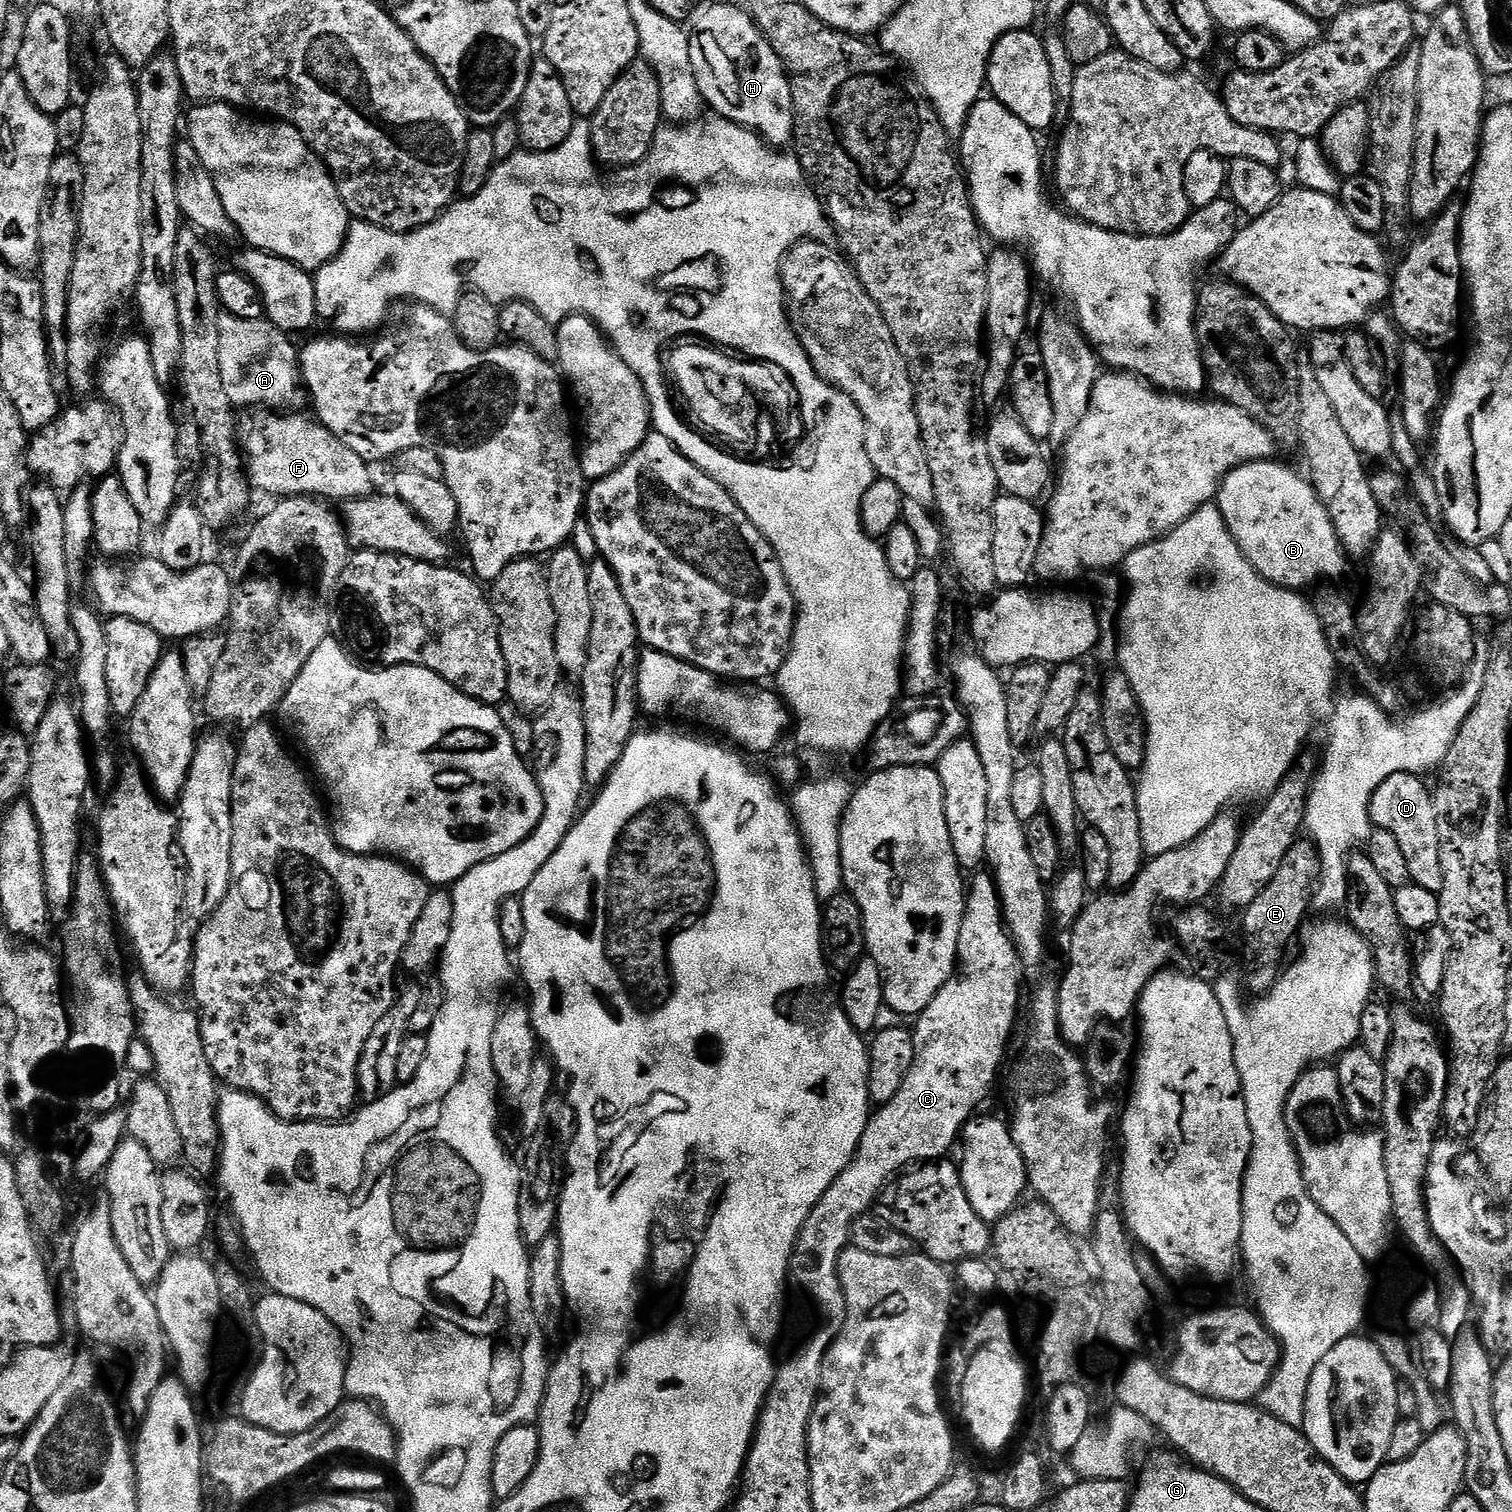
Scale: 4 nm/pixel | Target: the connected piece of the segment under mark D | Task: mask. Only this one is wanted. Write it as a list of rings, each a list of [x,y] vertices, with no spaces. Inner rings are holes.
[[[1403,772],[1402,774],[1390,774],[1368,803],[1368,819],[1372,828],[1381,828],[1388,831],[1394,837],[1398,846],[1402,846],[1402,854],[1406,854],[1406,863],[1410,865],[1412,883],[1423,886],[1425,890],[1439,894],[1442,890],[1442,861],[1438,855],[1438,818],[1432,801],[1433,789],[1423,784],[1421,777],[1415,772]]]

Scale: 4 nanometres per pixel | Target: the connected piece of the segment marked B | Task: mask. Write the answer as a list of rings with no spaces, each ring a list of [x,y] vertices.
[[[1271,459],[1239,464],[1220,483],[1220,491],[1216,493],[1214,503],[1220,509],[1229,534],[1242,550],[1244,557],[1252,563],[1257,574],[1266,577],[1271,584],[1280,588],[1304,590],[1307,584],[1336,582],[1347,570],[1350,560],[1340,545],[1330,514],[1324,509],[1320,495],[1305,477],[1303,480],[1294,469],[1276,463],[1275,459]]]

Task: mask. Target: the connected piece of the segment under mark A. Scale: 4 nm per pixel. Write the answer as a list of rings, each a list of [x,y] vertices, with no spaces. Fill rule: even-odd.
[[[222,314],[218,318],[218,359],[222,369],[222,383],[226,389],[226,395],[229,396],[230,402],[240,410],[296,410],[306,396],[305,389],[302,387],[302,377],[300,374],[300,354],[297,345],[292,345],[293,337],[289,333],[278,330],[278,326],[274,326],[268,319],[251,320],[250,318],[238,318]]]

